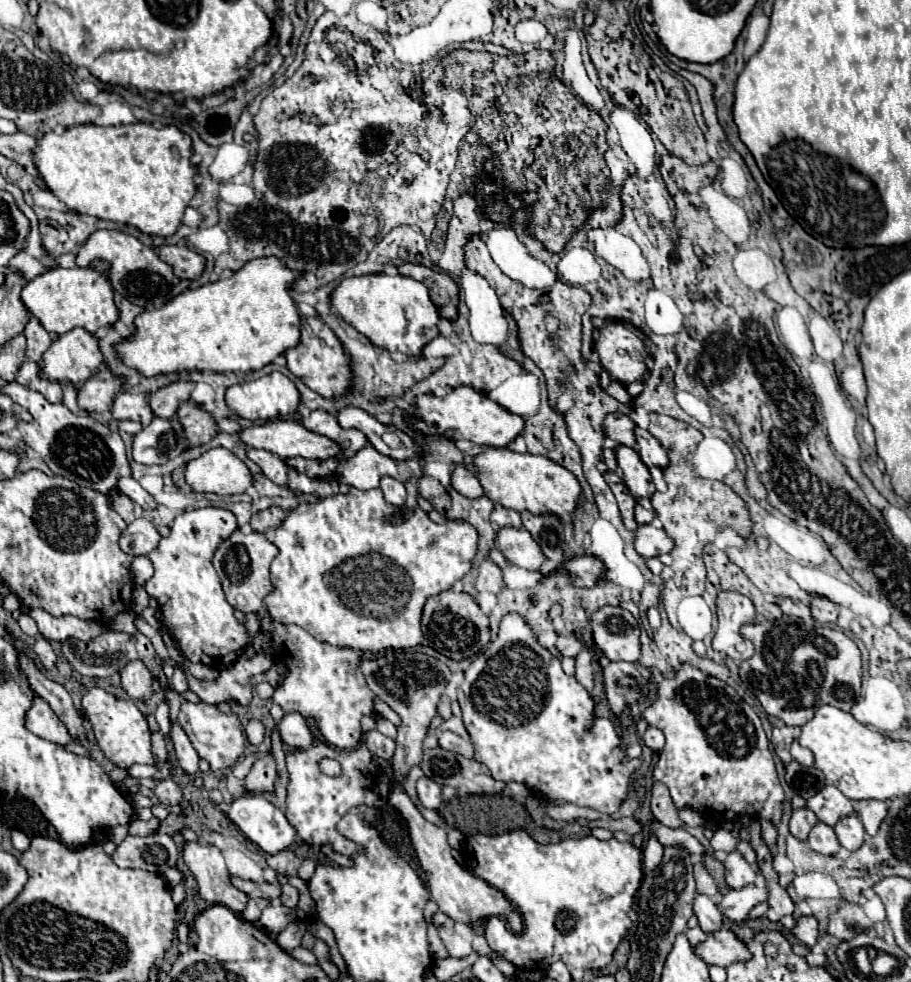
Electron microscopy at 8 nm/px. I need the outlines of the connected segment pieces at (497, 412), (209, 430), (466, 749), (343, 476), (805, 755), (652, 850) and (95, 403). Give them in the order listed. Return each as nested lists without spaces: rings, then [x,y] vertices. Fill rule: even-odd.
[[[462,385],[450,391],[446,397],[436,395],[418,395],[414,405],[414,415],[410,423],[414,429],[422,433],[438,433],[448,439],[466,439],[476,445],[490,445],[490,447],[506,447],[510,445],[524,429],[524,419],[506,411],[502,405],[492,401],[486,393],[476,391],[470,385]]]
[[[190,399],[180,405],[180,409],[178,409],[178,413],[174,417],[178,417],[178,421],[182,421],[182,427],[186,429],[186,437],[190,441],[190,447],[204,445],[212,437],[218,435],[214,415],[200,409],[200,405],[190,401]]]
[[[440,731],[438,735],[438,741],[440,741],[440,747],[448,749],[448,751],[454,751],[458,755],[464,755],[468,759],[474,759],[474,745],[462,737],[458,737],[456,733],[452,731]]]
[[[372,445],[354,453],[354,457],[340,459],[336,467],[338,481],[356,487],[356,489],[374,489],[378,487],[380,479],[390,475],[398,481],[418,479],[422,469],[416,461],[394,461],[382,453],[378,453]]]
[[[796,727],[796,737],[794,737],[794,743],[792,743],[792,757],[800,763],[800,765],[812,765],[814,763],[814,755],[810,753],[810,749],[804,749],[800,743],[798,743],[798,735],[800,735],[800,729]]]
[[[650,837],[650,841],[644,847],[644,865],[646,869],[654,869],[662,861],[662,845],[656,837]]]
[[[104,367],[98,369],[98,373],[94,373],[86,383],[80,385],[80,393],[78,393],[78,405],[84,411],[96,411],[96,413],[108,413],[112,411],[112,401],[118,393],[124,391],[124,377],[108,375],[104,371]]]

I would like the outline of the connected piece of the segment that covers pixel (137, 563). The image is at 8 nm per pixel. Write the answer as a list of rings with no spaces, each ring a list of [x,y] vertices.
[[[144,555],[142,557],[134,557],[132,575],[134,575],[134,581],[138,585],[144,585],[152,577],[152,573],[154,573],[154,567],[152,567],[152,563],[150,563],[148,557],[144,557]]]

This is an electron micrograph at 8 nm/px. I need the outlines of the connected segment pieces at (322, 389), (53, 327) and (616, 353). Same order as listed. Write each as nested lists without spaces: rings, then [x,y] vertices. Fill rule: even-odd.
[[[302,317],[302,337],[294,349],[286,353],[288,369],[302,379],[312,391],[320,393],[326,399],[342,399],[352,393],[354,387],[354,373],[352,373],[352,359],[344,351],[340,339],[334,331],[320,319],[320,317]]]
[[[96,259],[90,267],[48,269],[22,289],[22,301],[50,333],[62,335],[74,327],[84,327],[86,331],[96,333],[98,327],[114,325],[120,315],[114,305],[114,287],[110,285],[108,269],[108,261],[102,259]]]
[[[612,321],[598,331],[596,351],[602,367],[624,385],[642,379],[646,373],[644,341],[622,321]]]

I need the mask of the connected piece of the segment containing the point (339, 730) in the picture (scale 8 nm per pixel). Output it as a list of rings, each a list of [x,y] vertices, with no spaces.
[[[272,617],[264,619],[262,629],[272,633],[274,661],[284,663],[288,669],[288,675],[276,687],[272,701],[286,713],[298,711],[304,717],[312,717],[326,743],[338,749],[354,749],[354,745],[362,739],[360,719],[362,715],[374,715],[376,697],[358,669],[362,655],[354,649],[338,649],[316,641],[310,633],[296,625],[278,625]]]

